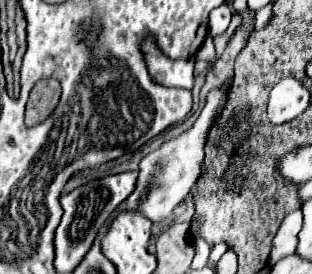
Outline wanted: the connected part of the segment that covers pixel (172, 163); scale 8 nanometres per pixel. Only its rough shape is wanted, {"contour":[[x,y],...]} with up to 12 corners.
{"contour":[[222,88],[186,134],[142,158],[122,210],[170,216],[198,180]]}

